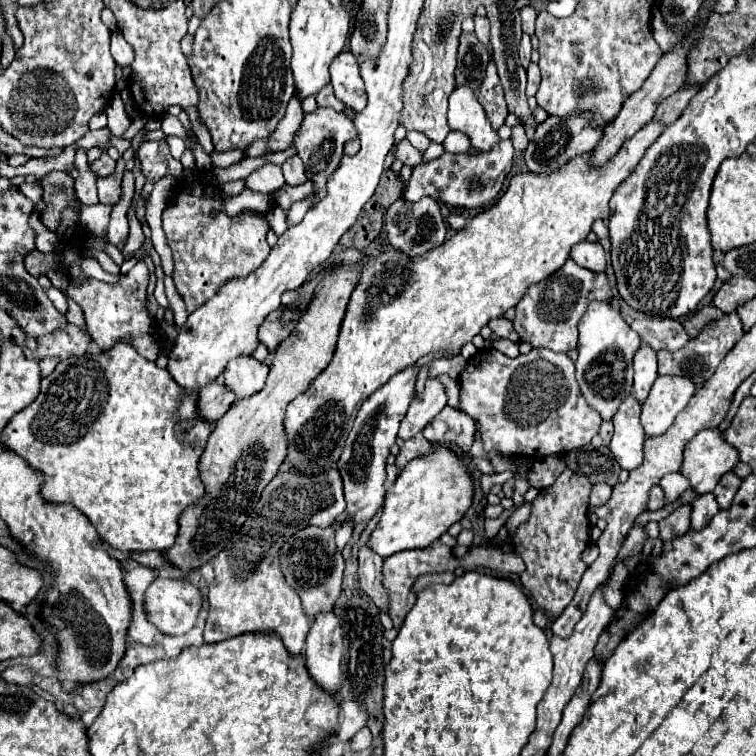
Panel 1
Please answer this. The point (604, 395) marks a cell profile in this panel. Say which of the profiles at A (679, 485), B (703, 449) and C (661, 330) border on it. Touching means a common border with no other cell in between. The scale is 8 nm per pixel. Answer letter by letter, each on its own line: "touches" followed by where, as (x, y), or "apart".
A: apart
B: apart
C: touches (635, 331)

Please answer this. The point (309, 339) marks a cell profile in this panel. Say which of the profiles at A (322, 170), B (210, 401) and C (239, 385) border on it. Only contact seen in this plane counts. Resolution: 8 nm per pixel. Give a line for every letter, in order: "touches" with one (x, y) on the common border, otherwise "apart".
A: apart
B: touches (225, 412)
C: touches (257, 390)

